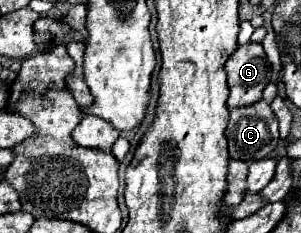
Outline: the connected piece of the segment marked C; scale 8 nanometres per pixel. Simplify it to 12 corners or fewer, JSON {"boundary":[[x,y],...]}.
{"boundary":[[265,101],[229,109],[231,159],[259,161],[279,143]]}

